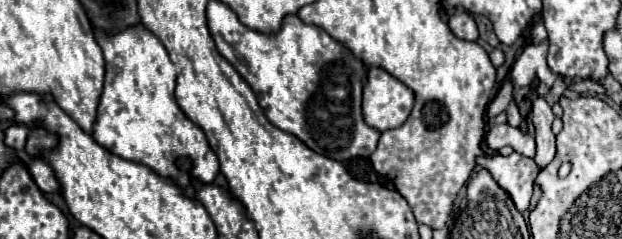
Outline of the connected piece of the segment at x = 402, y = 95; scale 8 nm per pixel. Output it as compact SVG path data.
M370 67L366 85L362 89L362 115L364 121L378 129L388 131L400 127L414 105L414 93L380 67Z

